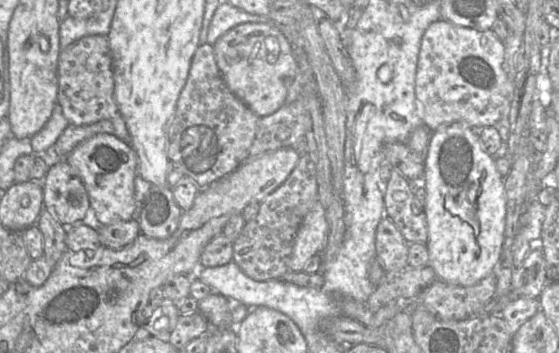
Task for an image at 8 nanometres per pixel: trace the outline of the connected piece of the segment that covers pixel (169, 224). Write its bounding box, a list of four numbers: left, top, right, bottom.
[134,185,182,240]

